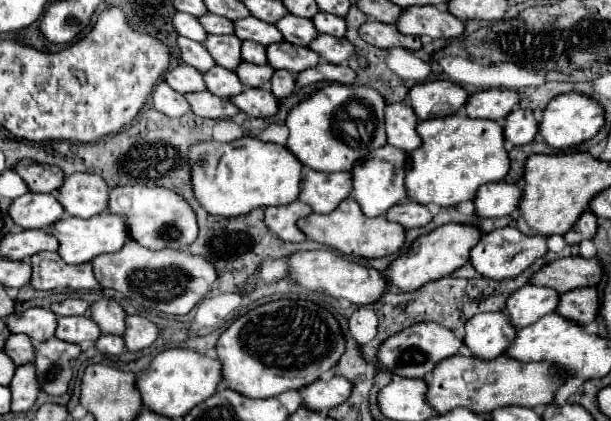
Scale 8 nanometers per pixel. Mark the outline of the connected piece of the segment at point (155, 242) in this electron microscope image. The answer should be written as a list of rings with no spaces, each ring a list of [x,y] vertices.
[[[126,185],[110,189],[108,211],[124,215],[128,223],[130,237],[142,247],[160,251],[160,249],[182,249],[190,245],[198,235],[198,223],[190,205],[166,187],[144,187],[144,185]]]

